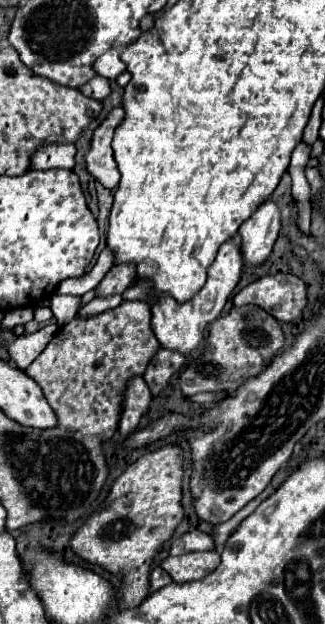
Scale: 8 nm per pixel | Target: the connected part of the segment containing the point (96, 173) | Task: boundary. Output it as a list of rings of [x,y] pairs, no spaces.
[[[114,108],[110,112],[110,116],[100,124],[100,128],[94,130],[94,138],[92,138],[92,148],[86,154],[86,164],[88,164],[88,172],[102,182],[102,186],[106,188],[114,188],[120,182],[120,172],[114,160],[114,152],[112,152],[112,136],[116,126],[124,120],[124,108]]]

